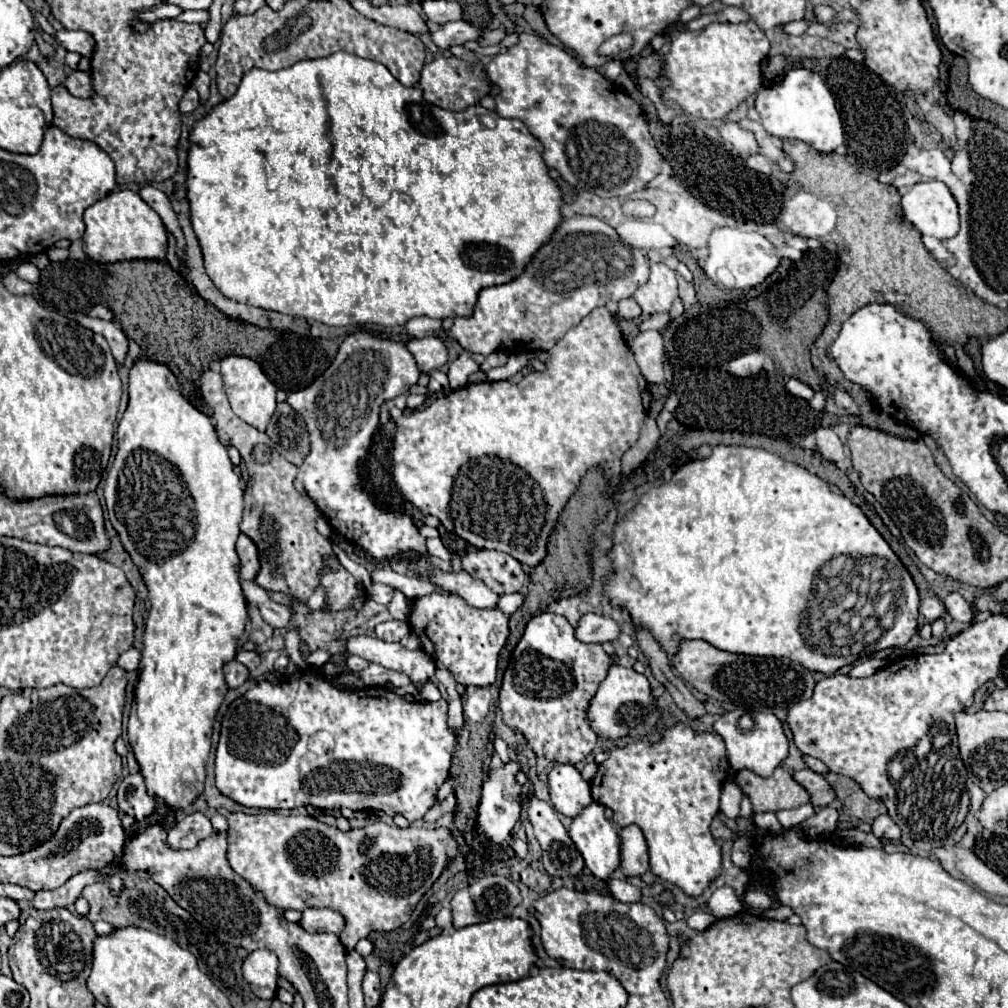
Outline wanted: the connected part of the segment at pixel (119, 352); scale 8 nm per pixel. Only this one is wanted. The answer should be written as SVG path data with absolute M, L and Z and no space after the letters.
M71 314L71 318L75 318L81 326L85 328L91 328L93 332L101 334L107 338L109 346L111 346L111 352L117 360L117 364L123 364L125 362L125 354L129 350L129 338L125 336L125 332L115 324L115 322L105 322L105 320L93 320L85 314Z

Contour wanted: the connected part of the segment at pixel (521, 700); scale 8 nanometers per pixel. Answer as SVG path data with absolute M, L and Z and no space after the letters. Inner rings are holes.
M543 612L539 616L533 616L513 650L511 662L505 670L503 684L501 684L501 694L499 694L499 710L503 712L503 722L525 736L529 742L529 748L551 762L581 762L585 756L593 752L597 746L597 732L593 732L591 724L587 722L587 708L589 702L593 700L599 684L605 680L607 670L611 668L611 658L609 654L601 648L601 644L585 644L577 640L575 628L567 622L567 618L553 614L553 612Z

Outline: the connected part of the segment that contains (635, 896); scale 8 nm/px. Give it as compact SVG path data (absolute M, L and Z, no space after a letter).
M613 878L613 880L609 882L609 890L611 890L611 894L613 894L617 900L621 900L621 902L639 902L639 900L641 900L641 888L629 884L629 882L623 880L623 878Z

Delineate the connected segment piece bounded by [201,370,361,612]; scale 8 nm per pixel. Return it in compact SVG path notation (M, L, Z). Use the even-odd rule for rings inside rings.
M205 370L201 376L201 396L207 402L207 406L213 410L211 418L219 440L229 442L229 446L235 446L241 452L241 458L249 470L241 532L253 538L261 554L261 574L255 578L255 582L261 588L283 592L287 596L293 596L299 602L307 602L315 586L323 584L325 598L329 600L331 610L337 612L347 608L361 588L355 582L355 578L339 564L337 558L331 558L329 562L321 560L325 554L331 554L333 548L329 540L323 538L315 528L317 518L321 516L319 506L307 494L297 492L297 488L293 486L293 480L297 476L297 466L289 464L285 458L281 458L281 454L277 454L267 434L245 424L241 418L233 414L227 394L223 392L223 388L219 388L219 378L221 374L217 370ZM265 446L269 450L265 450ZM325 566L333 566L335 572L321 576L319 572Z

